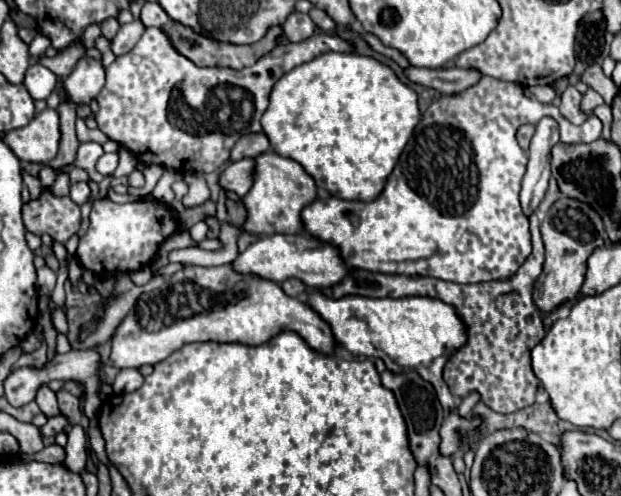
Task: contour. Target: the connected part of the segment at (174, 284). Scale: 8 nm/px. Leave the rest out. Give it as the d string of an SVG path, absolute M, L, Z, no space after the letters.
M230 264L218 268L184 266L182 270L174 272L166 284L148 294L142 294L136 300L136 306L126 314L124 322L120 322L112 336L110 362L118 370L140 368L144 364L154 366L190 342L240 342L246 346L260 346L284 330L300 334L308 342L308 346L324 354L330 354L336 348L330 326L308 304L286 296L278 284L252 274L238 274L232 270Z

